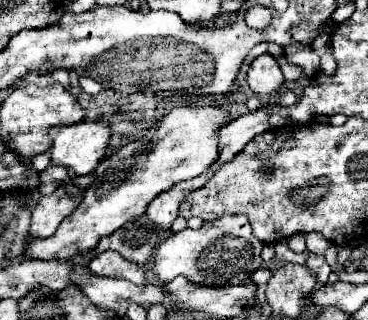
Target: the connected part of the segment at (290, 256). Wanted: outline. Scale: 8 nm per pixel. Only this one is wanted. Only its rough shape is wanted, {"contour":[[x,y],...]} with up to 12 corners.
{"contour":[[285,241],[275,245],[275,255],[283,261],[305,265],[307,251],[291,253]]}

